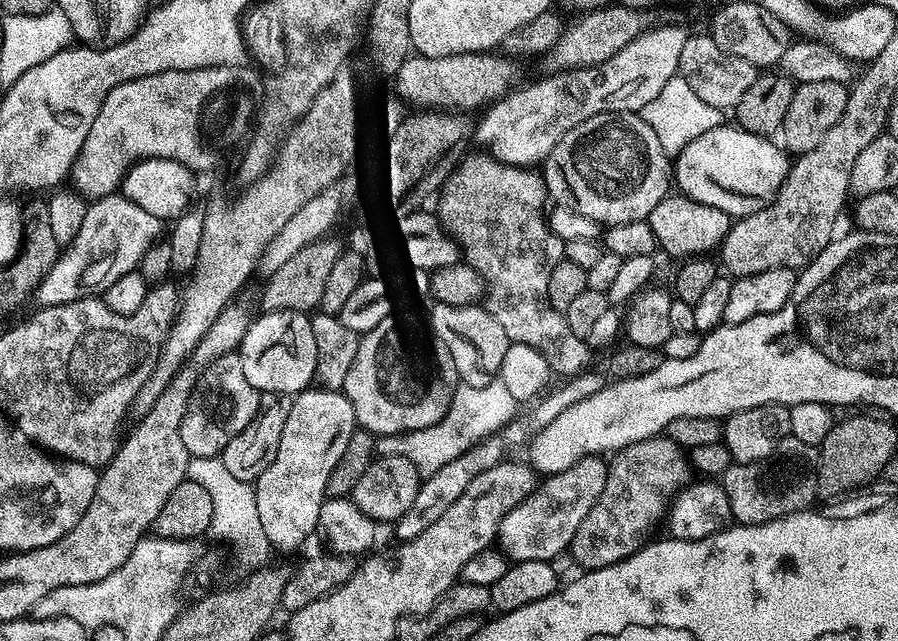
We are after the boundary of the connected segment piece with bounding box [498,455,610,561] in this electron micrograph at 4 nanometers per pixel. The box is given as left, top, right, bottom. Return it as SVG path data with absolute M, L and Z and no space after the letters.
M603 455L583 456L570 470L553 472L548 480L539 485L536 491L527 497L500 524L499 547L513 561L517 560L551 560L555 561L569 551L572 539L582 526L582 518L590 514L594 502L602 498L610 464Z

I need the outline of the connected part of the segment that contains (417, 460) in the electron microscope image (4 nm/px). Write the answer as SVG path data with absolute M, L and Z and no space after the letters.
M489 382L482 386L461 383L450 402L450 410L434 426L426 426L413 432L399 432L393 436L381 436L376 441L376 452L380 456L401 456L419 470L421 477L442 470L446 462L454 462L458 454L466 454L470 446L482 442L486 437L499 432L505 424L517 415L518 401L506 386L499 382Z

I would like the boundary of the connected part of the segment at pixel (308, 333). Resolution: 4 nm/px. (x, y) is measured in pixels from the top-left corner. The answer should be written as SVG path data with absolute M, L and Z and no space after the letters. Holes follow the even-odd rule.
M269 312L257 315L246 330L238 355L242 370L257 392L299 394L316 378L318 346L314 342L312 321L302 312ZM309 383L309 384L308 384Z

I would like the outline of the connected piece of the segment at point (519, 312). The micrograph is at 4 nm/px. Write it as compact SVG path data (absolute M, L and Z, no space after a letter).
M487 154L480 155L465 155L449 174L438 192L438 199L440 198L438 219L445 229L466 247L467 255L469 252L472 256L470 257L472 267L500 287L500 292L508 303L506 327L509 341L534 346L548 359L548 365L557 377L577 376L591 365L588 363L591 362L594 352L588 347L585 337L570 330L567 315L559 312L548 300L551 275L554 274L558 262L564 259L564 241L552 232L544 213L544 180L536 173L539 171L517 168L515 164L502 164Z

